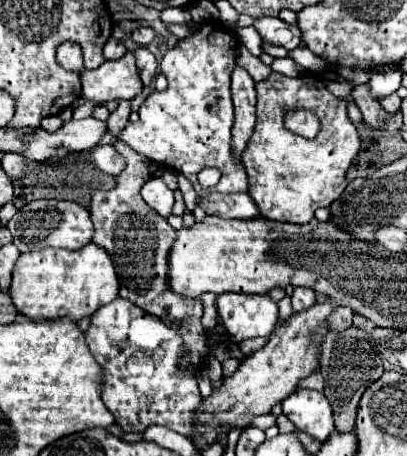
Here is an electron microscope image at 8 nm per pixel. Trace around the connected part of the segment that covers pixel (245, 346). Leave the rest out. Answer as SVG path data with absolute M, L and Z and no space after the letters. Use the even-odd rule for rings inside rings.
M269 336L267 338L259 338L259 340L245 340L245 342L239 344L239 348L241 348L241 352L245 356L251 356L253 352L257 352L257 348L261 348L263 344L267 344L267 340L269 340Z

